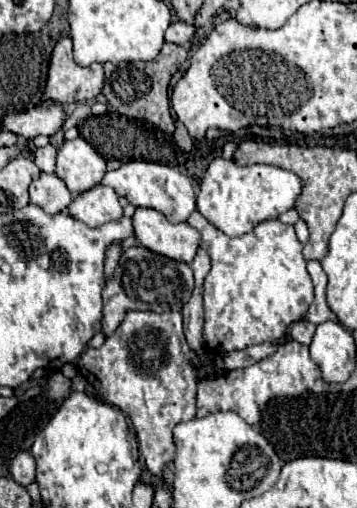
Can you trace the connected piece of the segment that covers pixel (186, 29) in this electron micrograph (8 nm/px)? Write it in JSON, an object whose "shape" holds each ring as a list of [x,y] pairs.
{"shape":[[[176,21],[176,23],[172,23],[172,25],[168,27],[168,31],[166,31],[166,41],[176,43],[176,45],[184,45],[186,41],[192,39],[194,33],[196,33],[196,31],[194,31],[192,25],[182,23],[182,21]]]}

